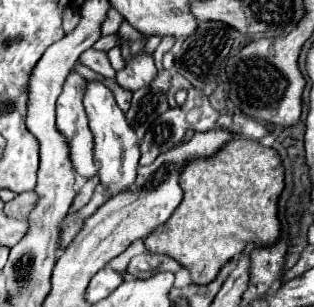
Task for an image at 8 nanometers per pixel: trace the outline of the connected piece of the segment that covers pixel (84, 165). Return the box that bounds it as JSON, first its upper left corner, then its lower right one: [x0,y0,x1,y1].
[56,71,96,179]

